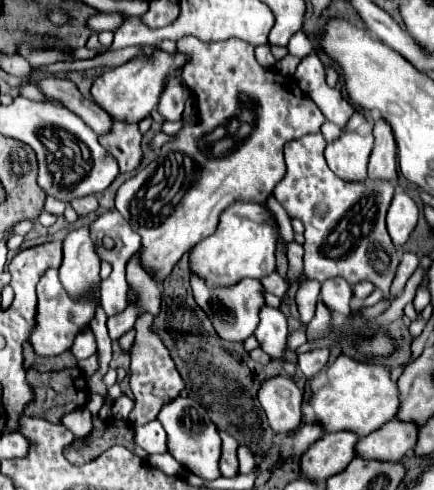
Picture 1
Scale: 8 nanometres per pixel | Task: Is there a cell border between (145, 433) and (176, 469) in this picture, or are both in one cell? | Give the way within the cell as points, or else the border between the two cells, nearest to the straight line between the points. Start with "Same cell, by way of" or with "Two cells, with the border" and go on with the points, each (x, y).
Two cells, with the border (145, 455), (165, 454), (168, 452)

